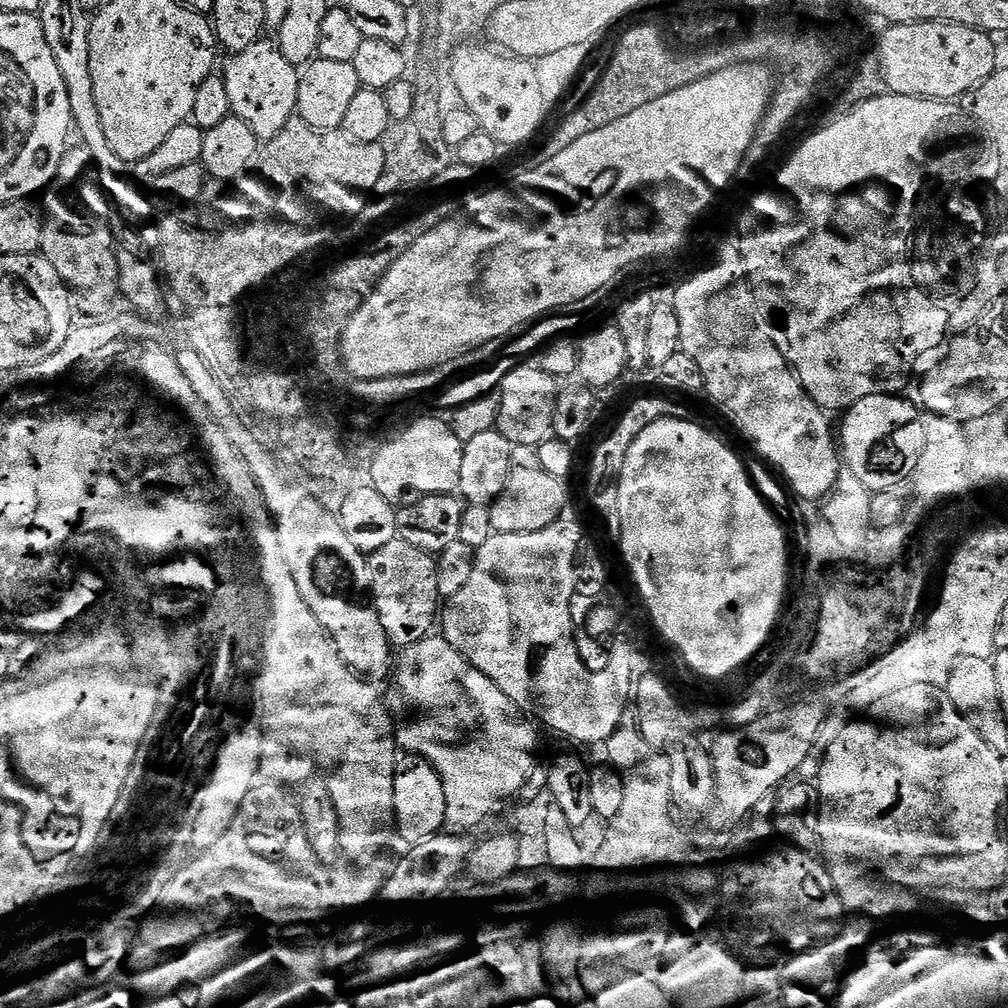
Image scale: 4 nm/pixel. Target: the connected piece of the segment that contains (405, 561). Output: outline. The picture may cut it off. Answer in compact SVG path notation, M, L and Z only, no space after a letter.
M399 538L370 556L370 596L376 613L386 626L388 639L397 649L403 650L429 635L437 627L442 597L438 590L436 562L429 553L410 546Z

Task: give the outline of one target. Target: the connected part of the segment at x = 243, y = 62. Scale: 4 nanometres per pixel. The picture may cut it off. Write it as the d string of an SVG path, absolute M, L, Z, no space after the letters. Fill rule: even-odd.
M261 38L256 44L246 46L241 52L227 57L228 65L222 69L226 91L230 93L232 115L238 117L250 130L254 130L257 141L274 139L297 115L298 78L297 65L282 58L282 50L271 39Z

